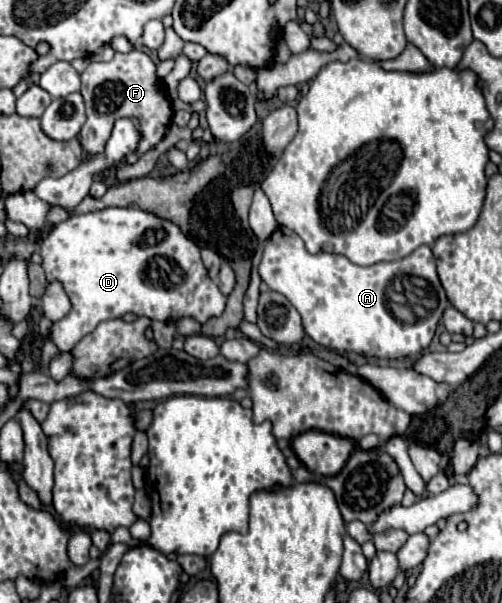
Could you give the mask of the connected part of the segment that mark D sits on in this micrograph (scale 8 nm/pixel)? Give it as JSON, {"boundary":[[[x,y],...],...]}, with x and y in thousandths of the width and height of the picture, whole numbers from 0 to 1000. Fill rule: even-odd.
{"boundary":[[[219,345],[143,358],[104,378],[104,385],[84,398],[80,425],[92,464],[116,464],[143,504],[139,517],[124,531],[108,534],[100,547],[104,567],[120,580],[143,580],[195,541],[195,534],[243,527],[255,517],[299,531],[339,531],[339,524],[343,531],[359,531],[367,524],[382,524],[406,537],[414,527],[438,524],[450,507],[450,491],[410,454],[394,408],[386,408],[386,401],[378,401],[343,368],[291,355],[275,345]]]}

